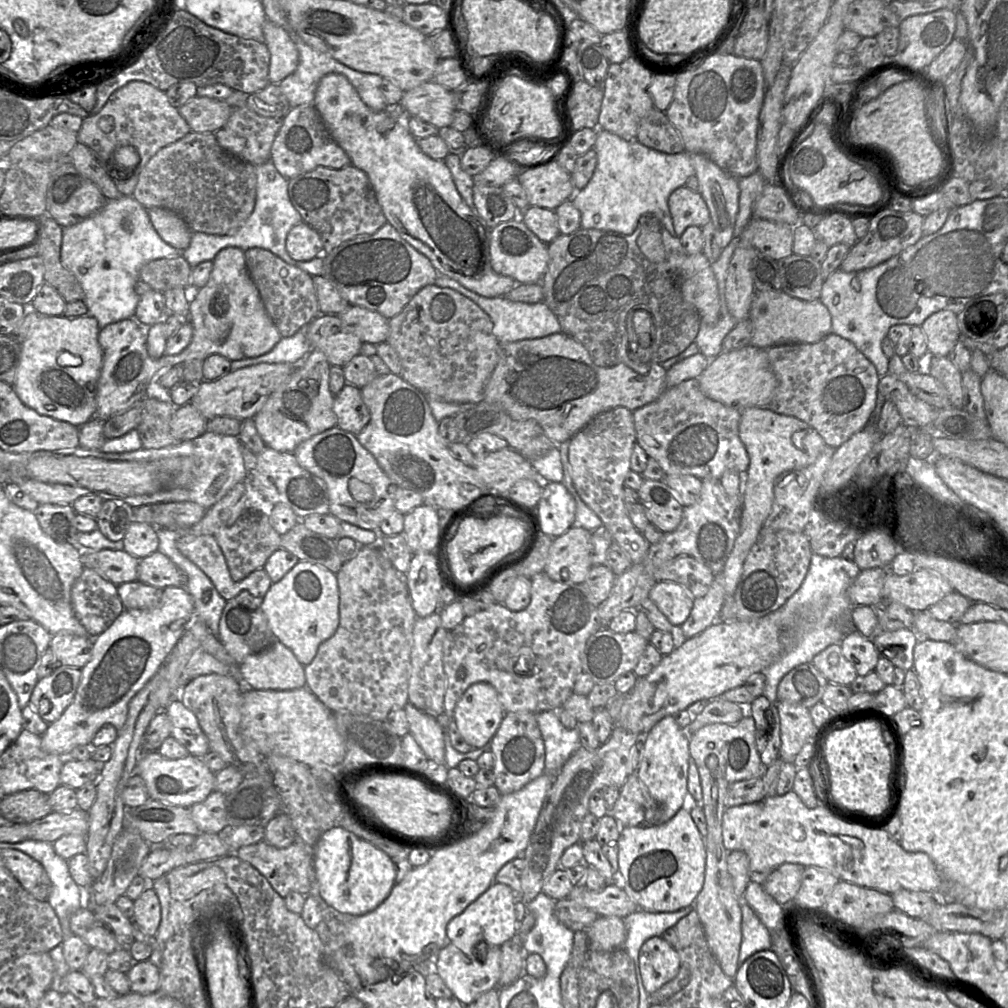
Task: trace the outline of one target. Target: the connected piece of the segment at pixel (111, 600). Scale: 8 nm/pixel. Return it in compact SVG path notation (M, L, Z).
M87 567L72 587L71 604L77 619L92 638L104 632L126 609L118 595L117 585Z

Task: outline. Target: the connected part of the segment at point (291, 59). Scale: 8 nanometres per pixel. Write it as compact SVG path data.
M268 19L263 24L263 35L270 53L268 78L270 83L279 84L296 70L299 53L289 34Z

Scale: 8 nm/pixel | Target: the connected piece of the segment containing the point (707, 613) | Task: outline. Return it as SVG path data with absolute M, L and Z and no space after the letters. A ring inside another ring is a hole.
M716 574L706 595L694 598L693 607L686 621L680 626L680 636L694 637L719 620L725 602L721 574Z

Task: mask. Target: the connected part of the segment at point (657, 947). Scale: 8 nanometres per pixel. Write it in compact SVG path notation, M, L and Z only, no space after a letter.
M653 936L642 944L639 964L645 990L651 994L676 977L681 960L678 952L666 940Z

